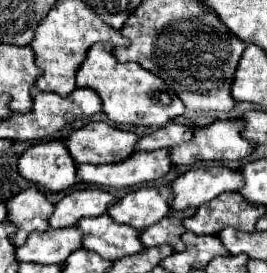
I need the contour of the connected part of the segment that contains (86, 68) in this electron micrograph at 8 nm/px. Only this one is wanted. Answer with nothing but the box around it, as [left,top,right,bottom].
[76,43,184,127]

